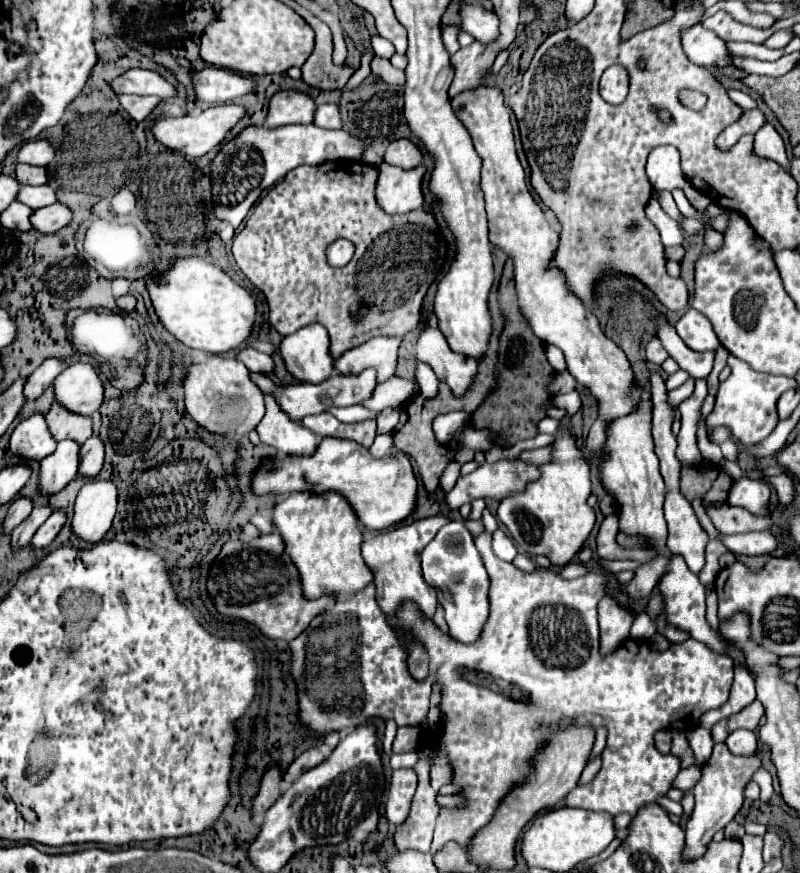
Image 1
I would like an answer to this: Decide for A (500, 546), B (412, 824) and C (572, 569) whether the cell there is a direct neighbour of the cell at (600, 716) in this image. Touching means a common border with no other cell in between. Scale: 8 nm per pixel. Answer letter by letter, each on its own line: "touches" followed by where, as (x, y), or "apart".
A: touches (496, 554)
B: touches (434, 828)
C: touches (571, 578)

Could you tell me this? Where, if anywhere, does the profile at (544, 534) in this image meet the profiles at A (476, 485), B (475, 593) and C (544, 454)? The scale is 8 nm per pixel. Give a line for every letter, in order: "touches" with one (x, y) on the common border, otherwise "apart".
A: touches (525, 487)
B: apart
C: touches (550, 460)

